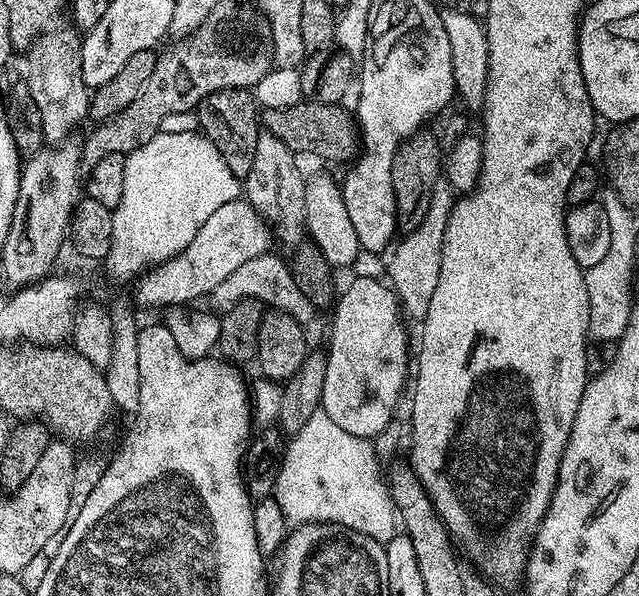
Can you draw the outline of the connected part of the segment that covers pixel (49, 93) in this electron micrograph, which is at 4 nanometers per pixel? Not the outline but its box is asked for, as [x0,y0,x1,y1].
[24,26,92,146]

